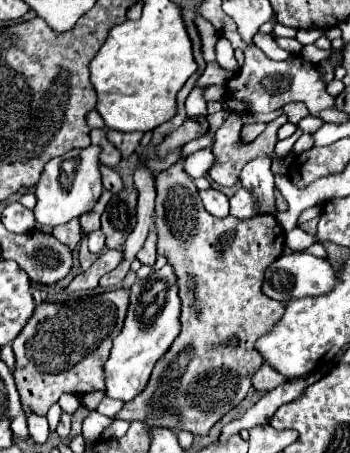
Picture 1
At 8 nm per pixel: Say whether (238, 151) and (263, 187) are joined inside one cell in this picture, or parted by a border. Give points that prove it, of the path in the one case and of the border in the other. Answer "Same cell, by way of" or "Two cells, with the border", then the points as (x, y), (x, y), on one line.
Two cells, with the border (238, 185), (242, 168), (248, 162), (259, 157), (271, 159), (271, 171), (275, 175)

